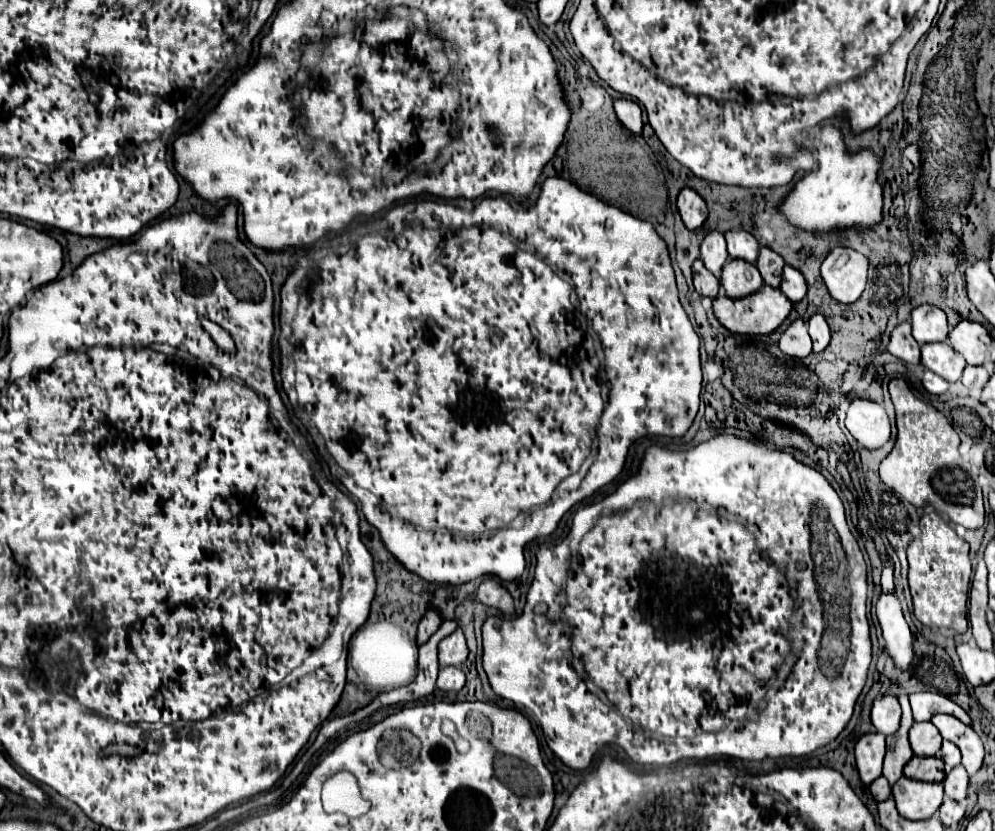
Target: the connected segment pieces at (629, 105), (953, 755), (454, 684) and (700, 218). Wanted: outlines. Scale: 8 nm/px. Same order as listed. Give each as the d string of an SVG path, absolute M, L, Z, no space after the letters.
M621 97L621 99L615 99L615 113L619 117L619 121L633 133L641 133L641 109L639 105L633 101L633 99L627 99L627 97Z
M943 741L943 747L941 747L941 759L943 759L945 765L951 769L951 767L955 767L955 765L961 763L961 751L959 751L953 743Z
M441 667L437 687L443 691L459 691L465 685L465 673L459 667Z
M689 187L681 189L679 199L677 199L677 209L681 213L683 223L691 231L701 227L705 223L705 219L707 219L707 205L705 205L705 201L697 195L697 191L691 191Z

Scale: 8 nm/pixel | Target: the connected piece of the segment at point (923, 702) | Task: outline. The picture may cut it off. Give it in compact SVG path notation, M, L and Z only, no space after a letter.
M911 693L909 701L911 701L915 721L931 721L933 715L947 713L947 715L953 715L959 721L963 721L965 725L971 727L969 715L957 703L947 699L945 695L939 695L939 693Z

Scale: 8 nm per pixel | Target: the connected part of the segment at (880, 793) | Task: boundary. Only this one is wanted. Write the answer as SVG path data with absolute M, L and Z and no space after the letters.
M879 777L871 783L871 793L875 797L875 801L885 801L891 797L891 785L885 777Z

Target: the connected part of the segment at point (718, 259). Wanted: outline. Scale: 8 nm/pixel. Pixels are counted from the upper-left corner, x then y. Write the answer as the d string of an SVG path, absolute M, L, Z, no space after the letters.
M711 229L703 243L701 243L701 259L705 263L705 267L713 273L713 275L719 275L721 273L721 267L725 265L725 261L729 259L727 255L727 249L725 249L725 237L723 233Z

